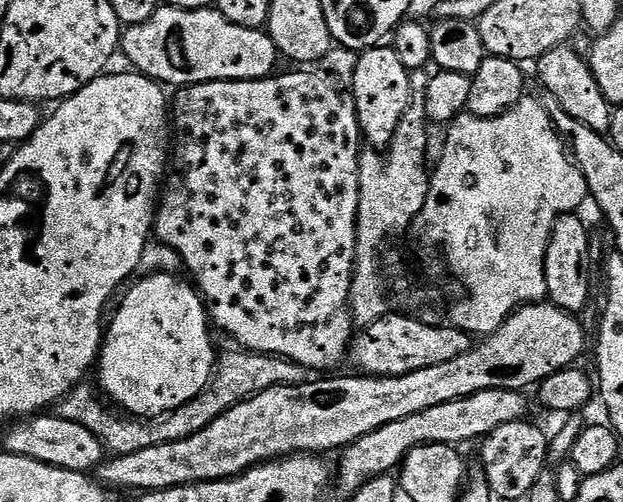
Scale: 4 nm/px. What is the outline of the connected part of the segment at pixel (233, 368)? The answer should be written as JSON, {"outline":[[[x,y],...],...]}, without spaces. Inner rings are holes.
{"outline":[[[234,348],[231,354],[226,354],[223,358],[221,355],[217,359],[213,379],[199,398],[193,398],[187,406],[182,406],[173,414],[165,415],[161,420],[131,420],[111,409],[104,401],[103,395],[93,385],[90,387],[86,386],[87,384],[79,384],[68,391],[66,397],[58,403],[56,414],[64,420],[72,420],[72,424],[88,428],[88,432],[99,438],[111,455],[131,454],[140,452],[140,448],[152,448],[156,444],[175,442],[192,436],[208,428],[212,420],[219,418],[237,402],[243,402],[246,398],[264,392],[268,388],[299,386],[307,381],[307,378],[308,371],[305,366],[297,366],[295,362],[290,362],[286,358],[275,358],[269,354],[255,354],[249,350]]]}

